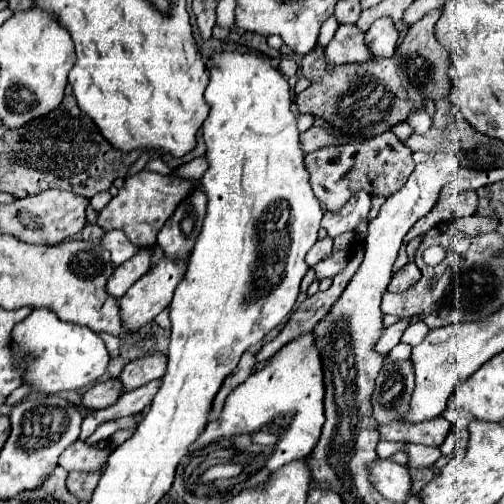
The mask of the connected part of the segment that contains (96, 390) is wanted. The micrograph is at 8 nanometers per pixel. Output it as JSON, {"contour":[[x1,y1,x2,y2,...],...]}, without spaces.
{"contour":[[108,379,106,383,94,385,82,399,82,403,90,409,106,409,108,405,116,403,116,399,122,395,122,383,118,379]]}

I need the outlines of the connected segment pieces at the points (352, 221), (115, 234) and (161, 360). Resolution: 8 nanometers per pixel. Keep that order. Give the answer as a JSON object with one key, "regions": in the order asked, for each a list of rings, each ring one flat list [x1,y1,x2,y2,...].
{"regions":[[[362,189,356,193,356,197,352,197,340,211,324,213,322,219,322,227,328,231,328,237,332,239,346,233,346,231,354,231,360,219,368,219,368,211,370,211,370,197,366,197,368,193]],[[106,231,102,237,102,245,112,253,112,263,118,267,132,259,138,253,138,247,130,243,130,239,120,231]],[[158,351,130,361,122,369,118,379,124,383,124,391,132,391,154,379,160,379,164,375,164,369,166,369,166,355]]]}

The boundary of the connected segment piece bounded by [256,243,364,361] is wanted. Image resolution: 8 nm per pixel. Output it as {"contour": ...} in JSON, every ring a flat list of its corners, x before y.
{"contour":[[358,243,356,247,352,247,350,251,350,261,348,267,344,271,340,271,334,277,334,283,328,291,318,291,316,295,308,297,306,301,302,301,298,305,298,309,292,313,292,317,288,319,288,323,284,325,284,329,280,331,280,335,276,339,272,339,270,343,266,343,258,353,256,353,256,361,266,361,270,359,278,349,282,349,286,343,290,343,294,337,298,337,300,333,312,331,314,325,318,325,322,321,324,315,330,313,332,305,340,299,340,293,346,289,348,281,352,279,352,273,356,273,356,269,360,267,364,259,364,245]]}

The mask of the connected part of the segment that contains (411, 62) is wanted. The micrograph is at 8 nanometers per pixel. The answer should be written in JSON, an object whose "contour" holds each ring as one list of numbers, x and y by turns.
{"contour":[[430,11,420,21,410,25,408,35,400,45,400,59,366,61,360,65,338,65,330,67,324,61,324,49,316,47,302,59,302,73,312,85,296,97,300,113,312,113,334,127,342,129,342,135,354,139,370,139,392,125,406,121,406,115,424,107,426,99,446,99,450,95,448,51,436,39,436,21,442,11]]}

